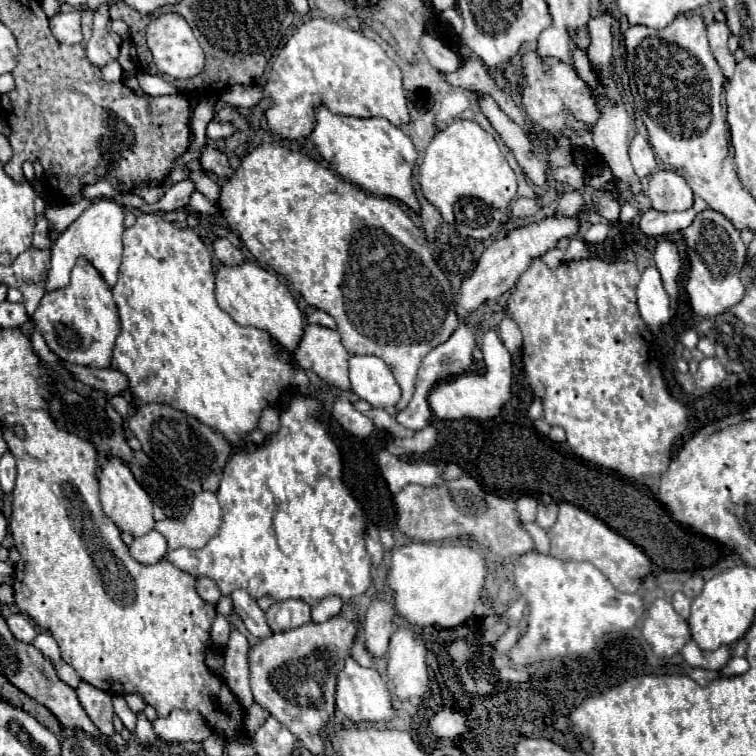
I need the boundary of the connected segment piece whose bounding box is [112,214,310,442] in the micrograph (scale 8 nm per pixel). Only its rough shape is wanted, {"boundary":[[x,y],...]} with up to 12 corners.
{"boundary":[[138,214],[112,368],[228,442],[308,374],[214,298],[192,228]]}

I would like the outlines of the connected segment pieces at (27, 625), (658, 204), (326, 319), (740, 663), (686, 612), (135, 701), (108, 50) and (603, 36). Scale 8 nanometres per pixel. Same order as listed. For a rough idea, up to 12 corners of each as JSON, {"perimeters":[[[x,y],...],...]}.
{"perimeters":[[[14,612],[8,626],[18,640],[32,642],[36,626],[32,620]],[[676,170],[648,176],[646,196],[654,210],[692,208],[692,190]],[[314,310],[306,322],[336,328],[334,318],[324,310]],[[732,658],[720,676],[738,676],[748,670],[746,658]],[[684,592],[672,596],[672,606],[684,618],[690,616],[690,600]],[[124,694],[132,712],[146,708],[142,694]],[[96,14],[86,52],[104,66],[118,56],[118,42],[106,32],[106,16]],[[604,10],[590,16],[588,60],[594,70],[608,70],[612,26]]]}

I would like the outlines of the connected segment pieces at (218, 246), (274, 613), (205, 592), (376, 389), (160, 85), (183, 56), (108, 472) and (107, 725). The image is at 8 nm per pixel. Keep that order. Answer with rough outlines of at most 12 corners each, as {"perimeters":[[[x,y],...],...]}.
{"perimeters":[[[228,238],[214,240],[214,254],[222,264],[240,264],[242,252]],[[304,600],[276,602],[266,610],[272,632],[312,622]],[[196,578],[196,592],[210,606],[222,598],[218,584]],[[352,354],[352,392],[392,410],[400,386],[378,356]],[[148,72],[136,74],[140,88],[150,96],[174,94],[170,86],[160,76]],[[164,12],[146,28],[158,72],[188,80],[204,52],[180,14]],[[122,458],[100,470],[104,514],[134,538],[154,528],[152,500]],[[84,682],[76,688],[81,706],[106,736],[114,734],[112,696]]]}

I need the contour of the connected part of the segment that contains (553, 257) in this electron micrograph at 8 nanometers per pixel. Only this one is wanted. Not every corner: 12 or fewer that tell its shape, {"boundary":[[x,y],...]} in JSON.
{"boundary":[[558,248],[550,250],[542,256],[550,268],[562,264],[564,254]]}

